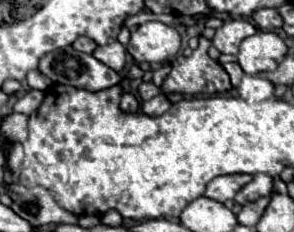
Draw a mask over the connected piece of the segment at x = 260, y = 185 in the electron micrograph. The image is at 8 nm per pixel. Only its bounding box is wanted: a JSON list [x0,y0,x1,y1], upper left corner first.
[234,175,272,205]

